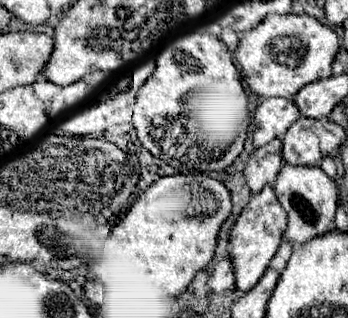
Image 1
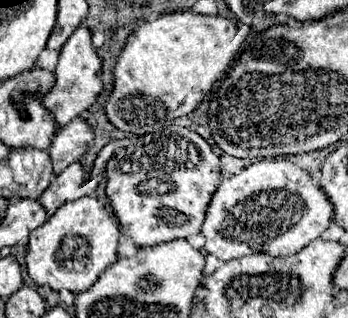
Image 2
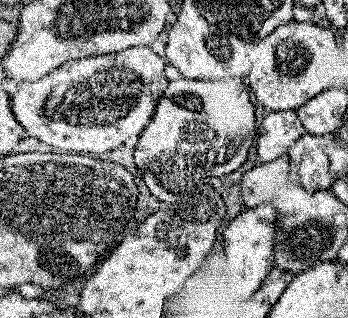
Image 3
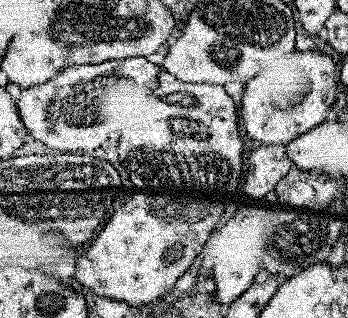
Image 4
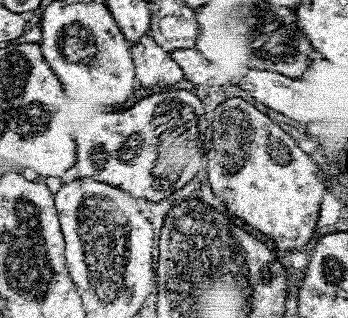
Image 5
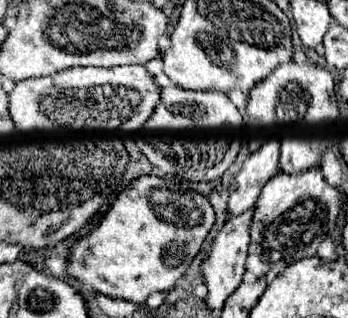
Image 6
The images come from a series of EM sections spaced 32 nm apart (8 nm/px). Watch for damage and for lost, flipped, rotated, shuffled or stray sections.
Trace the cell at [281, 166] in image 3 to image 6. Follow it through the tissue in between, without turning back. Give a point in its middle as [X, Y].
[248, 184]

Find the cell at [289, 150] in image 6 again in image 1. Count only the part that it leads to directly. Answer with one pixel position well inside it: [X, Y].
[300, 145]

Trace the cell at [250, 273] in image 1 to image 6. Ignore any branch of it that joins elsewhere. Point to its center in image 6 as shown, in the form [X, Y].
[224, 270]

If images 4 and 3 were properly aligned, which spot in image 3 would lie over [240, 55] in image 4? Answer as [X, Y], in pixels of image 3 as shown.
[230, 48]

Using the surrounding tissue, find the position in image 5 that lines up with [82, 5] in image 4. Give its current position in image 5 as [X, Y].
[9, 263]

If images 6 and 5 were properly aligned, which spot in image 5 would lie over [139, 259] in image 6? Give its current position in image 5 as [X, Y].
[284, 191]

